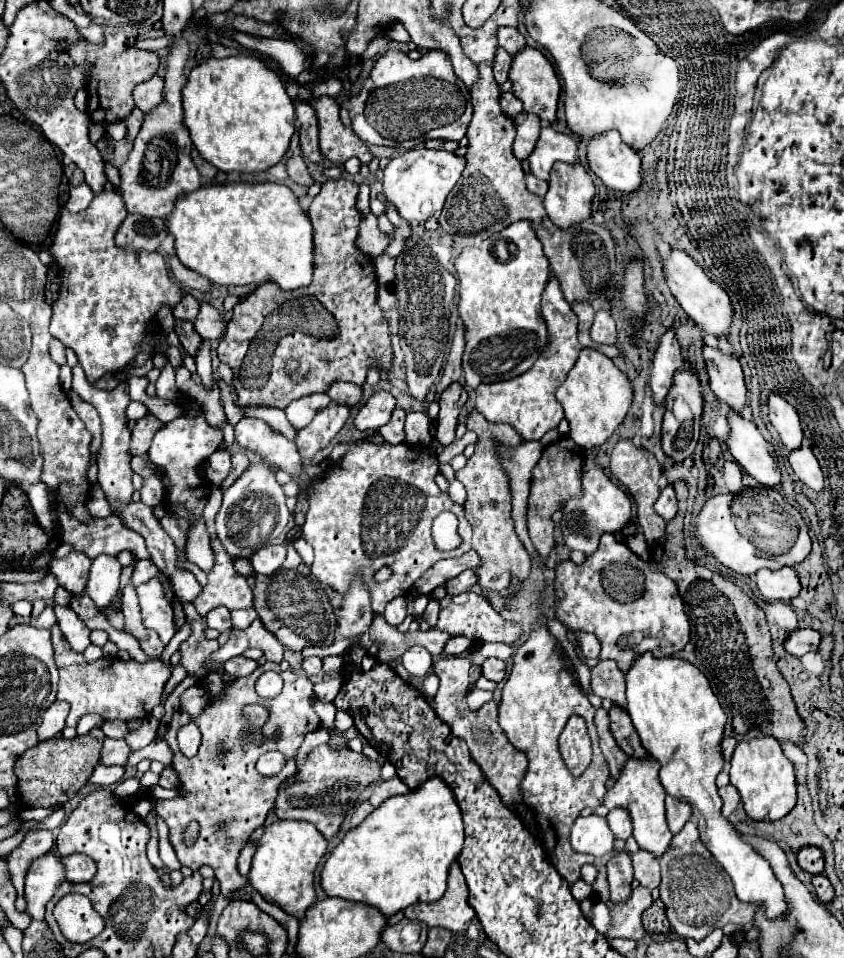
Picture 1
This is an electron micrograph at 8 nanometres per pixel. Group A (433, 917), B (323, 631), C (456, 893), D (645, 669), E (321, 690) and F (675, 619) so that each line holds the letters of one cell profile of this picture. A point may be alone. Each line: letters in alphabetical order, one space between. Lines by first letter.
A C
B
D
E
F

